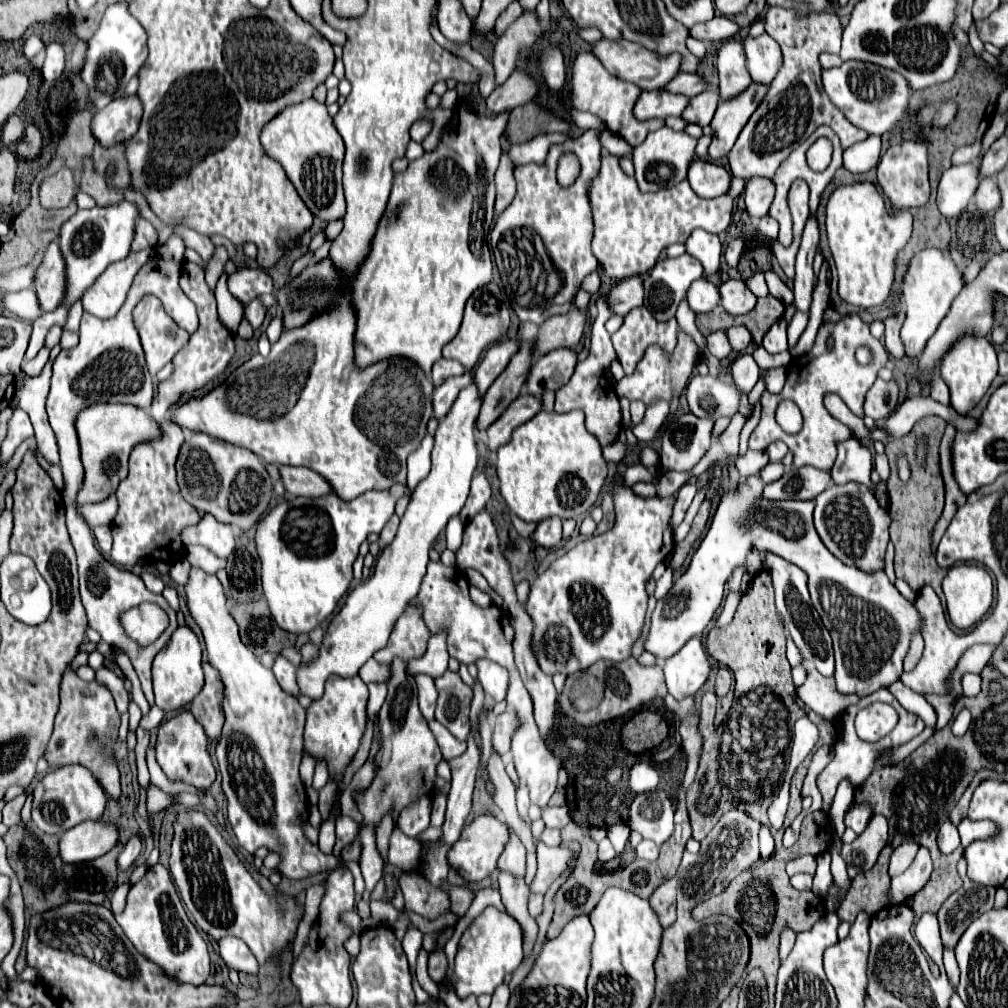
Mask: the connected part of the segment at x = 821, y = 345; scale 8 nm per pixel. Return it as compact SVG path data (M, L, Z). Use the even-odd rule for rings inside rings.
M848 315L845 319L838 323L822 322L816 334L816 342L812 346L810 352L806 352L802 358L794 358L788 366L786 366L786 384L782 388L782 392L770 394L764 392L760 396L760 406L762 406L762 414L760 414L760 422L756 426L756 430L750 434L748 440L748 448L750 450L766 450L770 442L782 440L786 442L786 446L790 448L790 452L794 454L794 466L802 468L802 466L814 466L814 468L824 468L830 470L834 460L836 460L836 444L844 442L852 436L850 428L844 426L842 422L838 422L836 418L830 416L830 412L824 408L824 394L828 392L836 392L844 404L858 416L864 416L862 412L862 400L868 392L868 388L874 384L874 380L878 378L878 372L886 366L890 354L884 348L884 344L874 338L870 334L869 325L864 323L857 315ZM828 340L834 340L832 348L828 348ZM858 346L868 346L874 352L874 362L870 366L860 366L854 358L854 352ZM780 400L792 400L798 404L802 416L804 416L804 426L798 434L784 434L784 430L776 424L774 420L774 410L778 406Z

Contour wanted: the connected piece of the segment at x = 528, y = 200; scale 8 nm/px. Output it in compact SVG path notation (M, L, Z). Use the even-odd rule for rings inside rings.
M586 130L580 136L568 136L564 144L552 144L546 162L544 164L524 164L514 168L514 178L516 178L516 196L512 204L498 216L494 224L494 232L490 232L490 248L496 258L496 266L500 270L500 278L506 290L506 296L518 314L520 322L534 322L542 324L548 316L552 314L562 314L568 308L554 308L554 306L570 306L574 302L574 296L582 284L582 280L598 268L598 260L592 254L590 242L592 242L592 208L588 202L588 188L590 182L600 174L600 142L598 142L598 132L596 130ZM564 152L574 152L580 158L582 170L578 180L562 188L556 182L556 164L560 154Z

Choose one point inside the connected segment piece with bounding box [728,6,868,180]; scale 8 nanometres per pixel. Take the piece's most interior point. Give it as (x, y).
(795, 105)

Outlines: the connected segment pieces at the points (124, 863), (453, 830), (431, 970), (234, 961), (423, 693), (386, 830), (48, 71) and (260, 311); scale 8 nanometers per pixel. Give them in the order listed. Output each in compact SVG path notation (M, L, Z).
M138 836L130 838L128 844L124 846L124 850L122 850L120 856L118 856L118 868L120 868L120 870L128 870L128 868L134 864L134 860L140 856L140 852L142 852L140 838L138 838Z
M468 736L468 750L458 758L448 760L452 770L452 788L448 792L448 808L446 820L442 824L440 844L454 844L460 838L460 832L472 806L472 790L478 776L478 762L480 750L476 748L472 736Z
M444 952L428 954L428 974L434 982L440 982L440 974L446 974L446 956Z
M226 936L218 944L220 944L220 956L228 968L234 968L246 974L258 974L258 968L260 968L258 960L252 956L250 948L240 938Z
M418 674L416 676L416 684L418 684L418 700L420 700L420 712L426 720L434 718L434 708L436 708L436 698L438 698L438 690L434 684L434 678L428 674Z
M388 810L388 814L384 816L380 825L376 828L376 844L378 848L378 852L382 854L382 858L384 860L384 864L388 864L387 860L387 851L390 834L394 829L395 824L392 819L392 810Z
M52 42L46 46L46 60L42 66L42 78L48 82L54 82L56 78L60 78L64 70L64 50L60 44Z
M254 300L254 302L250 302L248 306L244 306L244 316L246 316L246 320L252 324L252 328L258 330L258 328L262 326L262 322L264 322L266 308L264 308L258 300Z

